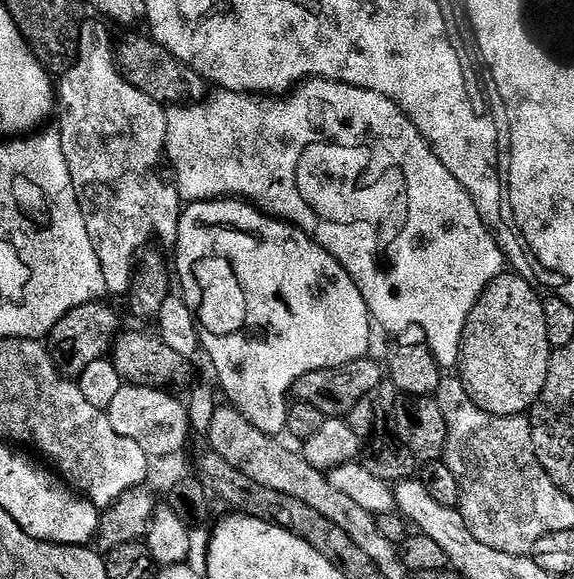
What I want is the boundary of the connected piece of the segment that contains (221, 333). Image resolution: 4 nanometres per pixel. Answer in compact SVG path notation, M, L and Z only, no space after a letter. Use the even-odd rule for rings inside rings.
M223 196L218 200L208 200L205 202L193 202L190 203L180 213L179 215L179 227L177 228L177 240L175 241L175 245L173 247L173 253L175 253L175 270L179 273L179 286L178 289L181 291L183 295L183 299L185 300L185 304L191 310L191 313L195 315L195 323L199 326L199 344L202 350L202 353L205 355L208 354L211 357L211 366L215 369L215 374L219 377L218 385L221 387L223 385L223 390L227 393L226 401L230 403L230 405L234 406L235 409L241 411L243 415L246 416L247 419L251 421L255 426L263 427L265 433L272 436L279 436L279 433L282 432L283 429L287 426L287 394L289 395L294 391L295 381L299 379L301 376L305 376L309 372L317 372L318 370L324 370L325 368L333 368L334 366L344 366L345 364L349 364L350 362L355 362L357 359L364 357L368 353L367 350L371 346L371 326L373 327L373 319L371 317L371 313L369 312L369 308L365 304L365 296L361 296L361 292L357 288L357 284L351 279L349 276L349 272L346 268L342 266L336 260L331 253L329 253L325 248L321 248L321 244L317 244L314 240L309 237L306 232L300 230L297 226L292 226L290 222L282 221L262 210L259 209L258 206L246 201L246 200L236 200L231 196Z

